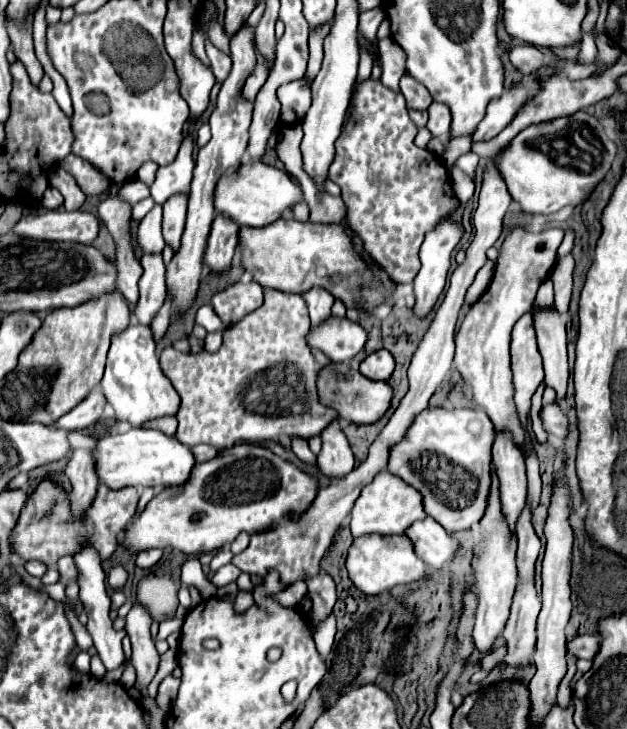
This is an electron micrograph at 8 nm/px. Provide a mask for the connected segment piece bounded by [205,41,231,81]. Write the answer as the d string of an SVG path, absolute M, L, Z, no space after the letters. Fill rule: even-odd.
M205 41L205 49L207 49L207 57L209 57L209 61L211 61L211 71L215 73L217 81L223 81L223 79L229 75L229 71L231 71L231 57L229 57L227 53L219 51L219 49L217 49L213 43L209 43L209 41Z

